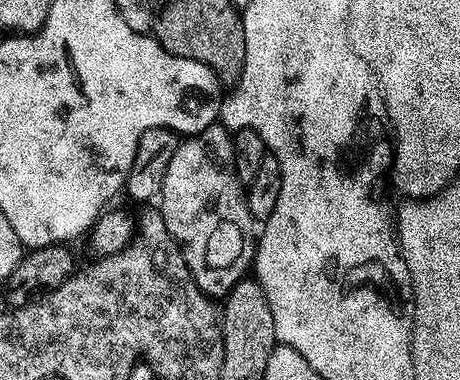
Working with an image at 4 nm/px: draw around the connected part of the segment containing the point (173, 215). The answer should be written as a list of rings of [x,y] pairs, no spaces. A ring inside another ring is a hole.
[[[211,123],[192,132],[188,141],[180,140],[163,172],[157,208],[163,214],[169,235],[178,243],[185,263],[191,268],[197,287],[212,299],[226,298],[231,288],[252,268],[257,244],[257,225],[247,210],[244,186],[235,173],[235,143],[222,124]]]

